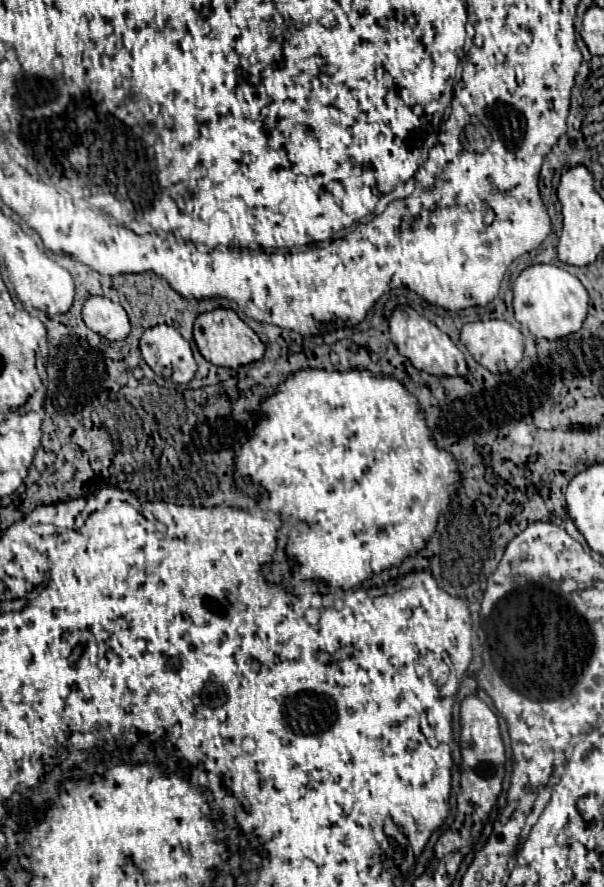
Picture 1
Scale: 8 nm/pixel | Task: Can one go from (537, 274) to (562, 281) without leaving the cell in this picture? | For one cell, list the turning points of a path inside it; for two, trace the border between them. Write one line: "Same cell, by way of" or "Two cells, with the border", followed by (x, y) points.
Same cell, by way of (550, 277)

